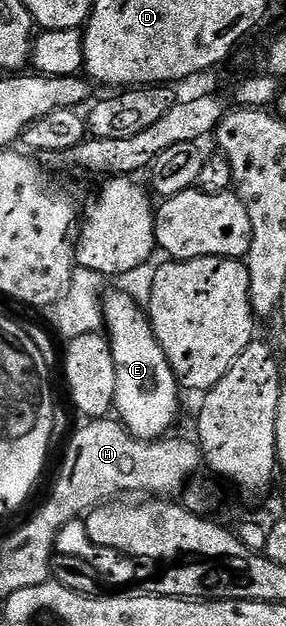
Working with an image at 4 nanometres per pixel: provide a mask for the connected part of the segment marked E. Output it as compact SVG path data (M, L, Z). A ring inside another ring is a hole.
M113 292L104 297L105 327L111 354L115 362L116 419L139 440L159 440L173 424L177 412L179 385L159 342L153 336L148 315L125 292Z

